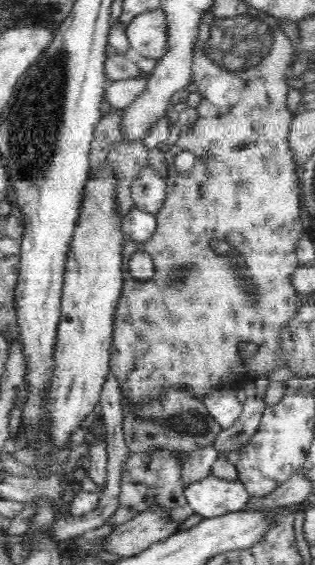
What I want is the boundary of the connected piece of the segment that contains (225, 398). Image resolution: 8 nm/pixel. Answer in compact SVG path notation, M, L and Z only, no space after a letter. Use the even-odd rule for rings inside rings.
M218 389L201 398L209 414L223 429L230 428L241 416L242 403L237 399L235 390Z

